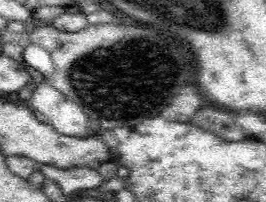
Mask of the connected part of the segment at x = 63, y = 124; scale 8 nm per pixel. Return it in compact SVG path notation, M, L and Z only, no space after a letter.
M38 77L31 90L26 94L25 105L32 108L37 115L39 115L50 126L54 127L56 132L64 134L66 136L79 136L90 137L95 136L98 132L93 132L88 127L88 115L82 110L82 107L78 106L75 102L72 102L66 98L60 91L54 89L51 84L51 80L47 78Z

